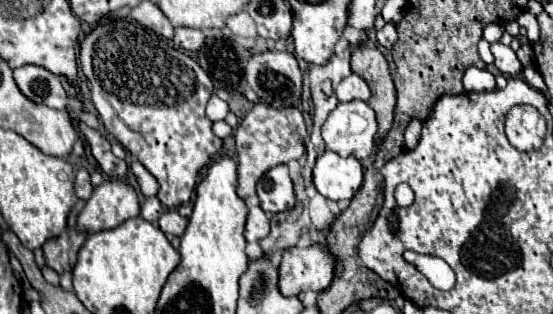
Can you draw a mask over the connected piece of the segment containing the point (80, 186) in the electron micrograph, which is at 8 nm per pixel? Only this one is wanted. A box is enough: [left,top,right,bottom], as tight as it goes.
[75,169,93,201]

